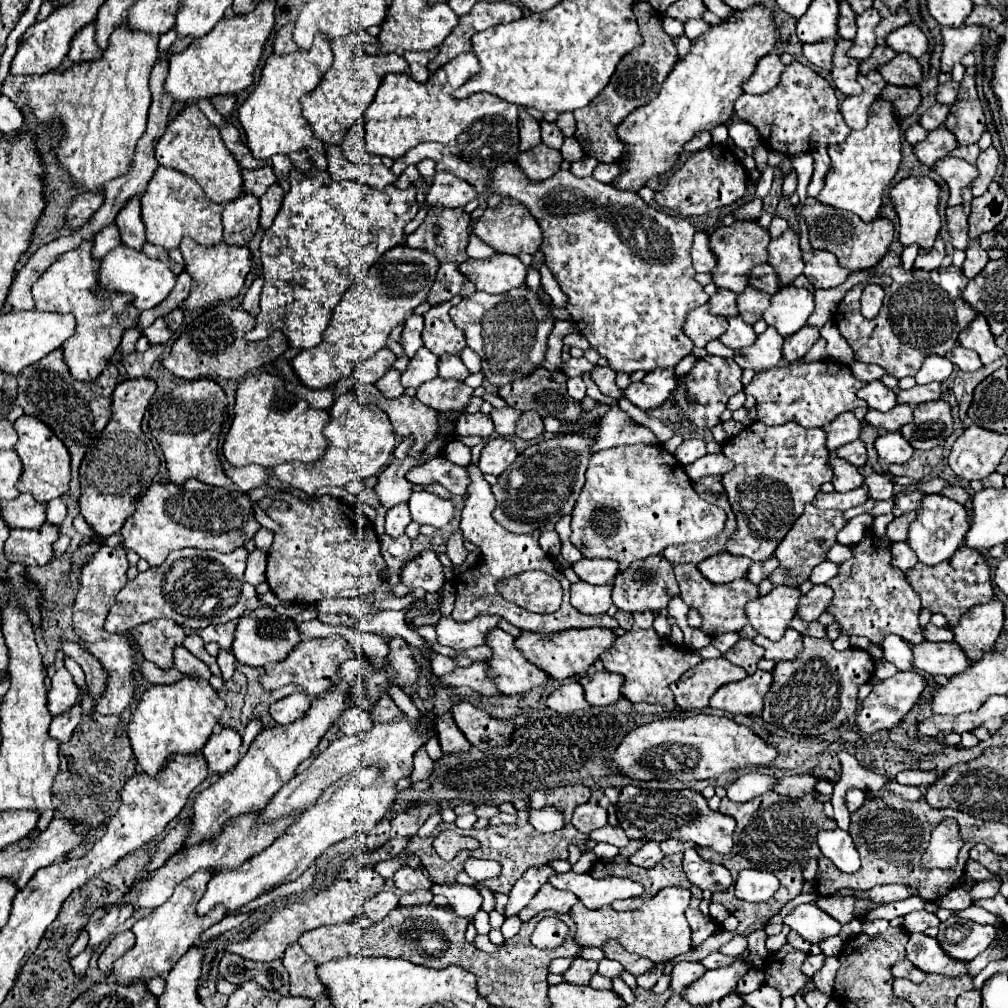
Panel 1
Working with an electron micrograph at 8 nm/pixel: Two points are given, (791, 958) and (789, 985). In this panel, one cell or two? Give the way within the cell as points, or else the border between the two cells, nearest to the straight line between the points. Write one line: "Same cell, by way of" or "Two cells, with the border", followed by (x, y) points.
Same cell, by way of (795, 974)

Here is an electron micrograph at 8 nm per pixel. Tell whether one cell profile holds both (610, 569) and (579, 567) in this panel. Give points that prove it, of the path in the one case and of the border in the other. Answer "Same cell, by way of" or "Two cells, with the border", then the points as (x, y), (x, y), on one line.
Same cell, by way of (585, 567)

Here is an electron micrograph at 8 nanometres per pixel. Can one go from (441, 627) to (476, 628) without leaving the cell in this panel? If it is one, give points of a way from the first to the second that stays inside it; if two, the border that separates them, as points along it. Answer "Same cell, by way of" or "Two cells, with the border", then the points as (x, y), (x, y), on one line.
Same cell, by way of (458, 635)

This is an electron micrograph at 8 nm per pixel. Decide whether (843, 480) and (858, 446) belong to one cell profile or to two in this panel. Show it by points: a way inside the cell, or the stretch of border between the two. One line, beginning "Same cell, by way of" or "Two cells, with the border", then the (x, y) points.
Two cells, with the border (834, 454), (838, 455), (840, 458), (844, 458), (844, 460), (848, 460), (850, 464), (854, 464), (854, 466), (858, 466), (858, 468), (860, 468)

